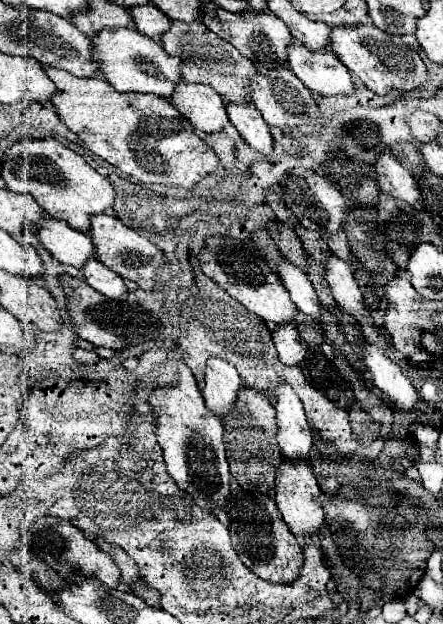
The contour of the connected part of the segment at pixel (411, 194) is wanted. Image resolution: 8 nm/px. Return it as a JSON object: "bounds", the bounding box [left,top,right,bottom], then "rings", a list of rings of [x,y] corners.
{"bounds":[377,153,421,205],"rings":[[[383,153],[379,157],[377,163],[377,179],[379,179],[379,187],[395,197],[401,199],[409,205],[415,205],[417,201],[421,201],[421,191],[417,187],[417,181],[409,175],[409,171],[405,171],[401,167],[401,163],[391,155],[391,153]]]}

